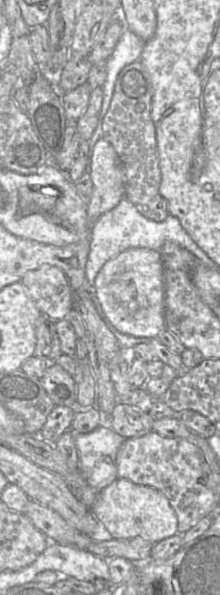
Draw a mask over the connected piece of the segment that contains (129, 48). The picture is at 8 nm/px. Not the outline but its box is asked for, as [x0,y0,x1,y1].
[89,26,144,168]

